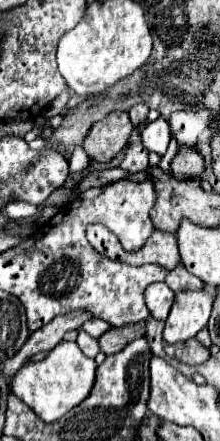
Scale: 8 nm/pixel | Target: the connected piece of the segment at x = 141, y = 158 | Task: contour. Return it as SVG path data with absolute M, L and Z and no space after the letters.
M139 129L133 131L131 139L129 139L129 149L121 161L121 169L125 173L137 173L137 171L143 171L149 167L147 163L147 149L141 145L141 137L139 137Z

